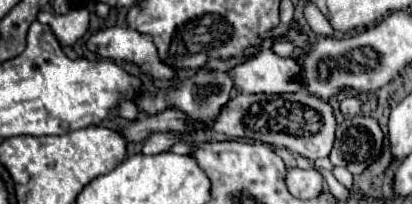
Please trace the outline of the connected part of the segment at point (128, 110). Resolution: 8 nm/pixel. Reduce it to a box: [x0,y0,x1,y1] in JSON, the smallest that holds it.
[117,100,139,122]

